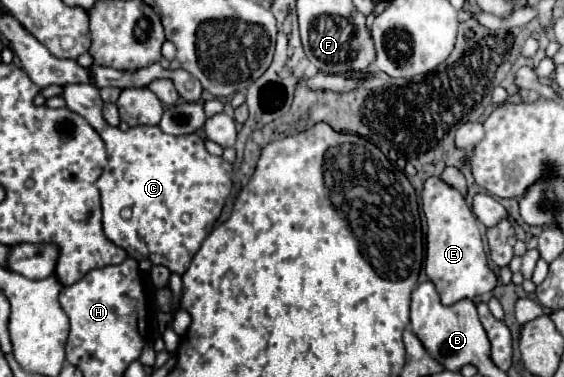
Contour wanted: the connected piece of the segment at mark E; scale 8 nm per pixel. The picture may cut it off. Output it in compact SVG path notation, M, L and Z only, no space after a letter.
M429 177L423 189L423 213L427 217L427 257L425 273L437 287L443 305L453 305L461 299L475 299L491 291L497 283L495 273L489 269L483 249L477 217L471 213L463 195L439 177Z

